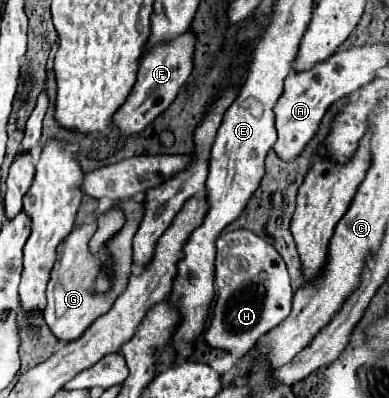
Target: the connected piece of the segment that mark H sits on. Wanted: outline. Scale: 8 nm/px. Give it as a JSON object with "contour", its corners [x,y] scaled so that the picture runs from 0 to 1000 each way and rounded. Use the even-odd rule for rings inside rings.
{"contour":[[[609,575],[563,590],[558,611],[558,646],[553,646],[553,721],[558,721],[558,746],[548,761],[548,791],[542,812],[527,832],[527,857],[542,872],[578,877],[589,887],[604,887],[625,897],[671,842],[712,822],[743,786],[748,786],[748,751],[753,751],[753,726],[743,711],[743,691],[733,676],[733,661],[722,641],[707,631],[702,616],[681,611],[671,595],[650,590],[635,575]]]}

